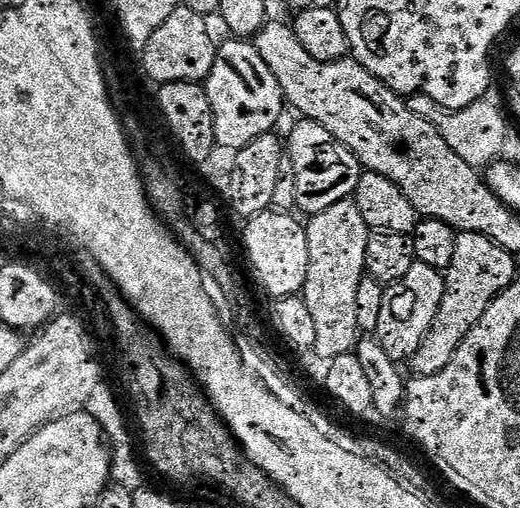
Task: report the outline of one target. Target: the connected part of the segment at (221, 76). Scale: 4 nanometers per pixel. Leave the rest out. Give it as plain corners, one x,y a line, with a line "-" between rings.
236,37
226,40
218,46
215,65
211,65
211,73
203,81
203,86
207,101
211,101
217,147
226,147
229,153
236,153
243,149
243,145
251,145
255,137
270,134
281,114
287,111
287,105
283,89
279,81
275,81
275,73
267,69
267,61
259,57
256,46

